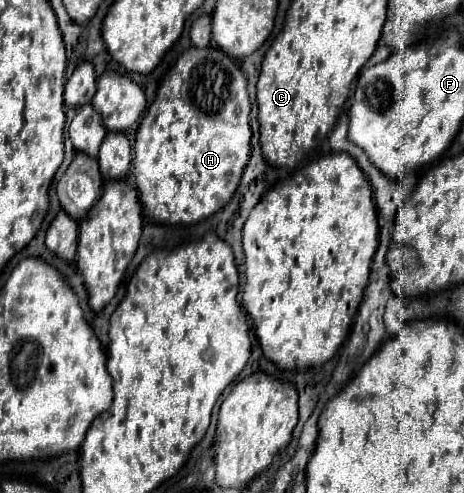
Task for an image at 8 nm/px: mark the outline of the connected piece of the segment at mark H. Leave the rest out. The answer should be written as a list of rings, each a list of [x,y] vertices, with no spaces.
[[[217,46],[187,48],[163,78],[153,104],[147,108],[133,148],[133,176],[147,216],[159,224],[195,224],[219,212],[231,200],[251,154],[247,76],[237,60]]]

